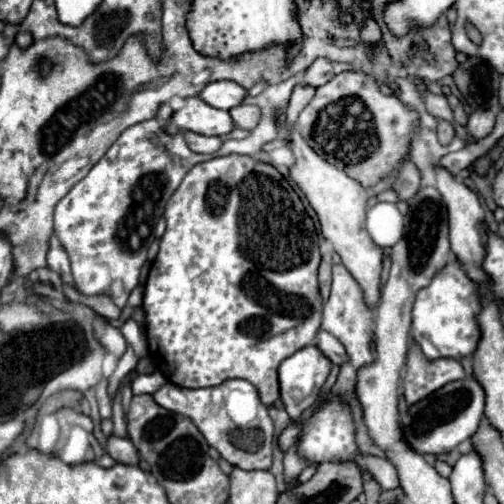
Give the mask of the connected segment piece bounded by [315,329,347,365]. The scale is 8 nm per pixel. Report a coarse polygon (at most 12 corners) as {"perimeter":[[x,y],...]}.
{"perimeter":[[321,329],[315,345],[331,363],[345,363],[343,347],[331,333]]}

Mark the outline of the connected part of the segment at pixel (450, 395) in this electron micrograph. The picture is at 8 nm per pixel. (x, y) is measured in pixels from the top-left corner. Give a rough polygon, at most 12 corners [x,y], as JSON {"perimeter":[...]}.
{"perimeter":[[475,379],[453,381],[407,409],[403,441],[443,455],[483,419]]}

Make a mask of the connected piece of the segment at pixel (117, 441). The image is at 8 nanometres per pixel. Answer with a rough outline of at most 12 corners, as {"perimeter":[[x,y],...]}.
{"perimeter":[[111,435],[107,453],[117,463],[137,465],[139,455],[129,439]]}

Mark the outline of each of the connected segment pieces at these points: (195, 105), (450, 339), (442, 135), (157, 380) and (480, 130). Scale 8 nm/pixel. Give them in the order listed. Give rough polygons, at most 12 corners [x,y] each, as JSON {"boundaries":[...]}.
{"boundaries":[[[199,97],[171,115],[165,133],[227,135],[229,111]],[[451,261],[415,297],[427,359],[475,351],[475,283]],[[439,121],[439,143],[449,145],[455,137],[451,123]],[[161,373],[141,375],[131,383],[135,395],[157,391],[165,377]],[[491,109],[473,111],[467,131],[475,139],[487,137],[495,127]]]}

